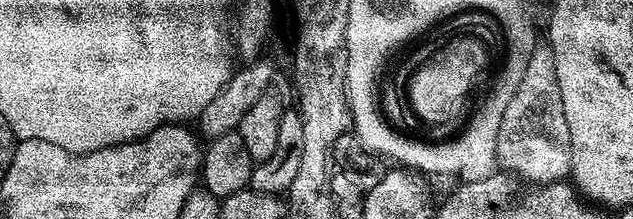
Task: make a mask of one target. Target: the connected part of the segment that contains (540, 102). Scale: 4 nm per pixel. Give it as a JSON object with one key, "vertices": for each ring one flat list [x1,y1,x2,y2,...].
{"vertices":[[537,45,530,57,530,65,526,65,526,73,522,77,514,97,510,97,510,105,506,105,506,113,502,117,502,125,498,129,496,157,499,166,505,167,503,170,509,176,517,175,518,178,532,183,531,185,559,183,569,178,572,170,570,125,566,125,562,93,558,89,558,69,554,69,554,53,551,46]]}

